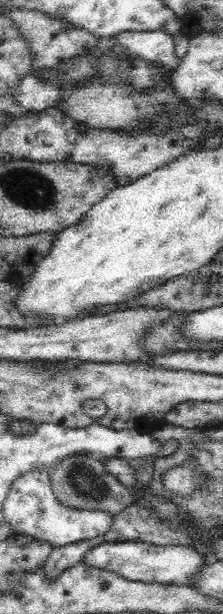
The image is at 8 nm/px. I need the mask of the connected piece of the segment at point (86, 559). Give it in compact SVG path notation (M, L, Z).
M125 541L97 544L81 556L79 563L98 570L116 572L118 576L132 582L187 585L207 559L199 551L183 545L157 546L150 542Z

